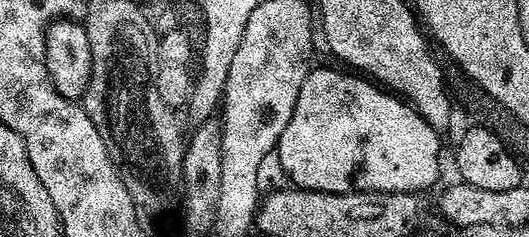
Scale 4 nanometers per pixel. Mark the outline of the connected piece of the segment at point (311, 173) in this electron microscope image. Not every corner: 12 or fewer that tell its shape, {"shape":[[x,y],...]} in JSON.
{"shape":[[312,67],[277,151],[296,188],[423,194],[440,133]]}

